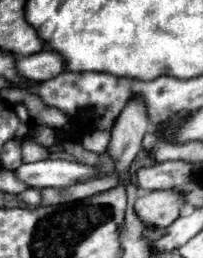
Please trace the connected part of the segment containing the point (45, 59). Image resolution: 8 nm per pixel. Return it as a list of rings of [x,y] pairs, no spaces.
[[[42,50],[38,54],[18,58],[16,66],[20,66],[20,74],[24,74],[24,78],[44,82],[44,80],[52,80],[58,74],[62,74],[66,68],[66,62],[62,54],[54,50]]]

